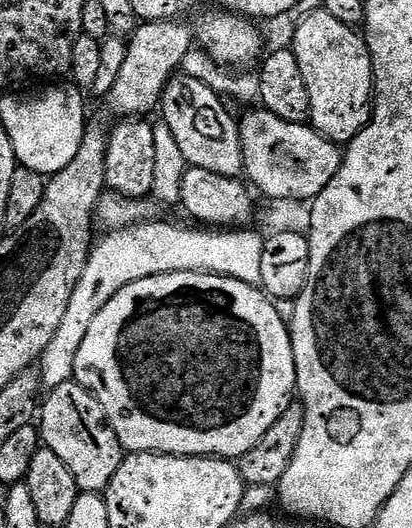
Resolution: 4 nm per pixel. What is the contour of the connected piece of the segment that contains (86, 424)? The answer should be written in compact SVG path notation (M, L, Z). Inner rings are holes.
M70 381L50 390L39 407L41 417L41 443L50 447L71 469L78 488L85 493L101 493L115 477L123 458L123 448L113 427L105 418L105 410L92 390L76 381Z

